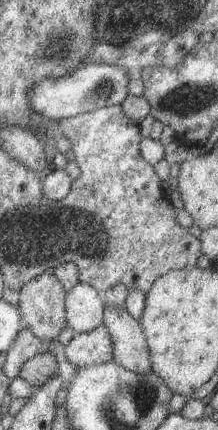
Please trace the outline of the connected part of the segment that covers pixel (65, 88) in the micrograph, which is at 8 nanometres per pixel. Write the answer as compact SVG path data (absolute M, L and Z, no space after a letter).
M86 63L76 69L71 69L71 72L66 73L66 75L60 75L56 79L44 79L40 81L36 87L32 87L26 95L26 99L30 101L30 107L44 118L54 120L59 122L64 118L71 118L72 116L77 116L78 114L83 114L86 112L91 112L92 110L97 110L106 106L120 105L123 99L128 97L128 83L132 77L128 75L131 72L125 70L123 67L116 67L116 65L108 64L94 64Z

